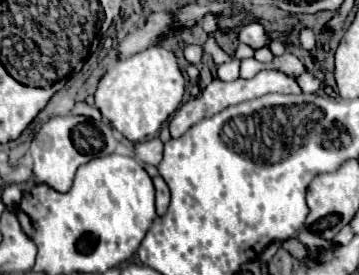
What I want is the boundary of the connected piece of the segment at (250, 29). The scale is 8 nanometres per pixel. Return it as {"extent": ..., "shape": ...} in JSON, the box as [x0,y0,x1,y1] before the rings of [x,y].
{"extent":[237,21,271,49],"shape":[[[251,21],[251,23],[243,25],[243,27],[239,29],[237,39],[239,39],[241,43],[245,43],[245,45],[253,47],[253,49],[269,47],[269,43],[271,43],[271,39],[269,39],[269,35],[267,35],[265,27],[263,27],[259,21]]]}

